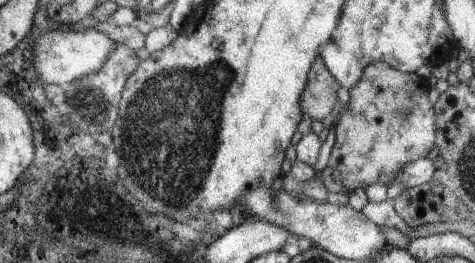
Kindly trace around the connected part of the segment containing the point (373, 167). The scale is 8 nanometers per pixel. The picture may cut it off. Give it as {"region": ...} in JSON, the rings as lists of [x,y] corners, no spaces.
{"region":[[[384,61],[371,63],[363,71],[363,77],[349,90],[350,101],[336,123],[336,137],[328,165],[316,177],[320,178],[327,191],[349,195],[356,189],[366,189],[372,183],[390,186],[392,179],[404,166],[422,159],[434,147],[434,135],[438,133],[438,119],[434,119],[434,107],[428,99],[426,78],[420,79],[415,73],[404,73]]]}

